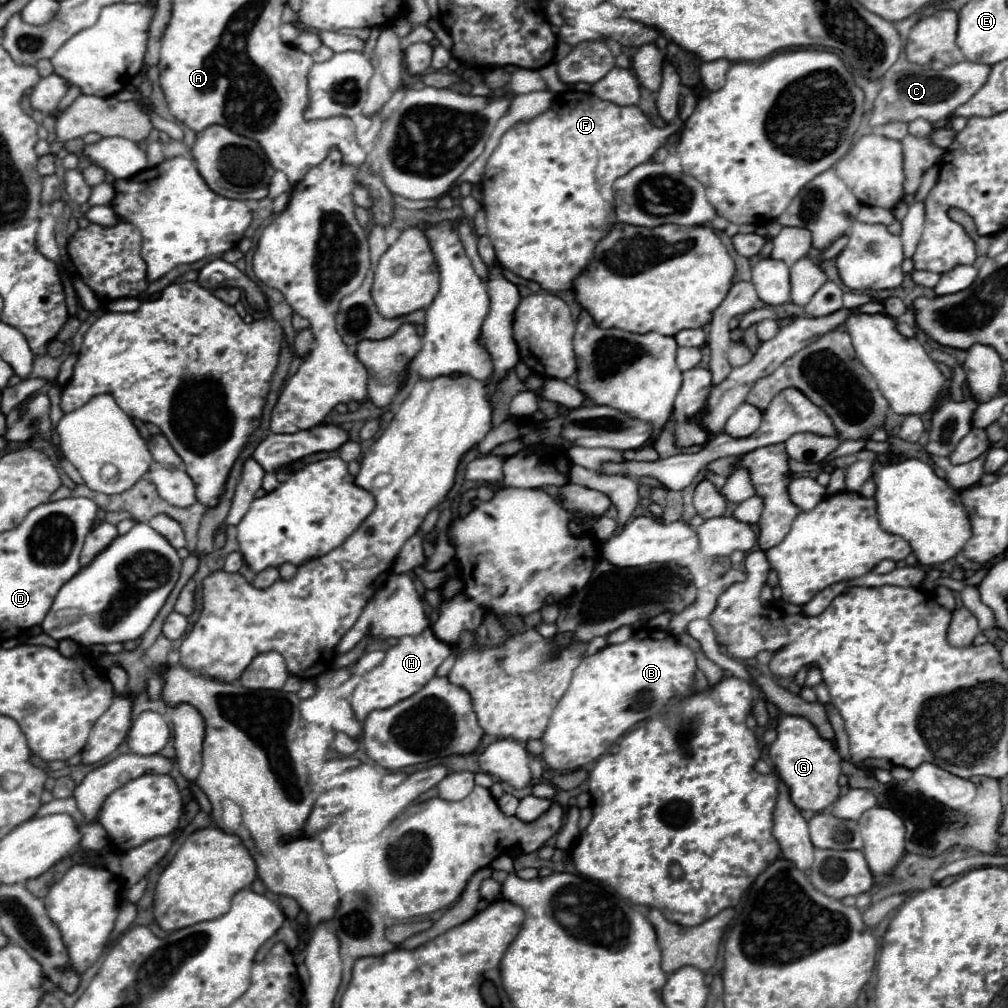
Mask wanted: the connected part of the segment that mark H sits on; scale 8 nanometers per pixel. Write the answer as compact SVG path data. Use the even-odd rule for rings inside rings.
M431 629L423 631L417 637L401 637L397 645L393 645L385 651L385 659L381 661L381 665L367 671L361 677L361 681L357 683L357 687L351 695L351 707L353 707L355 719L365 721L365 717L373 709L387 709L387 707L411 697L419 689L423 689L427 685L427 681L431 681L435 677L437 667L449 657L449 653L451 653L451 645L437 639Z

